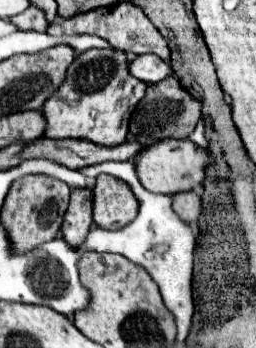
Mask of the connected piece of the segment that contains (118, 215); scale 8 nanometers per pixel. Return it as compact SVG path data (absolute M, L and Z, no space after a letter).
M99 175L93 187L93 223L99 229L121 229L137 217L137 199L131 189L111 177Z

